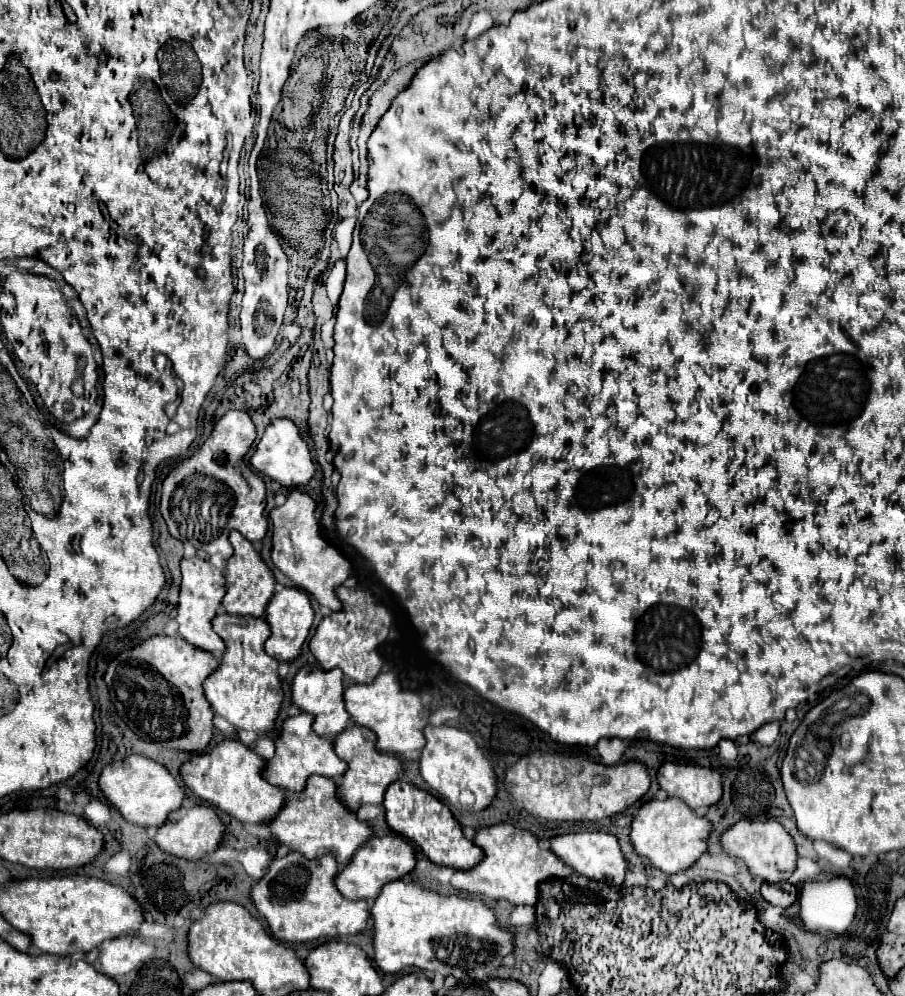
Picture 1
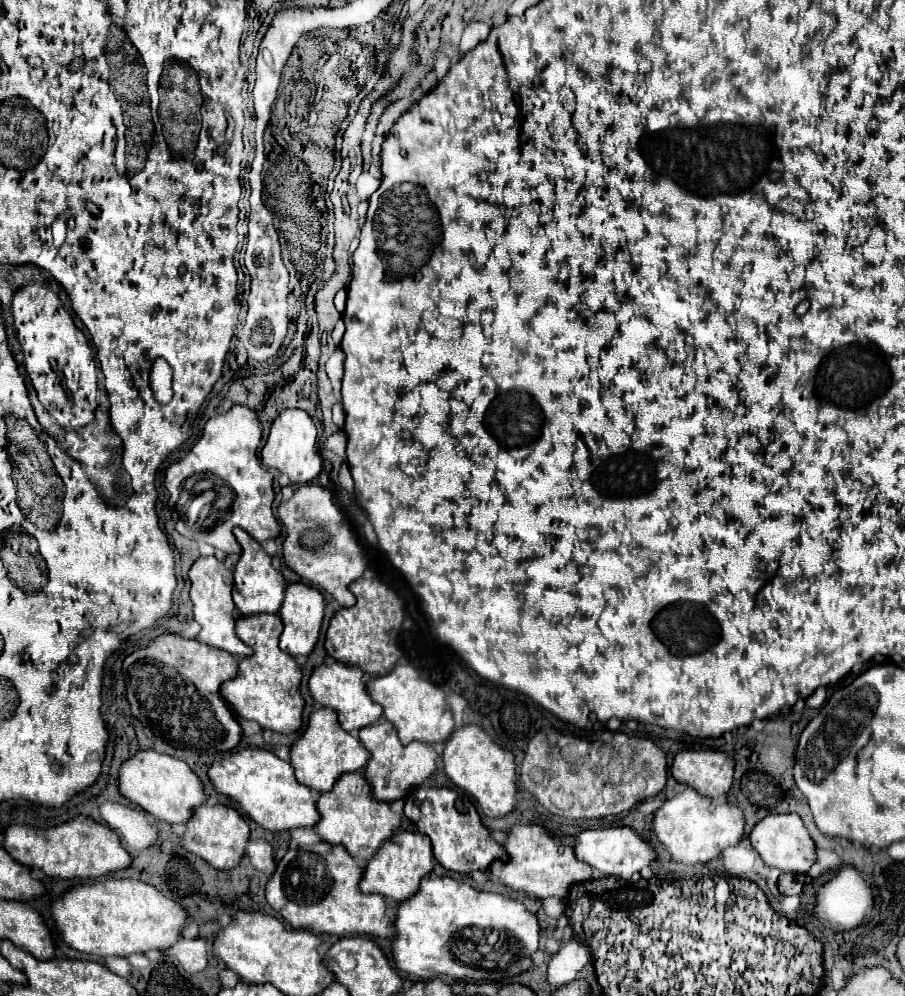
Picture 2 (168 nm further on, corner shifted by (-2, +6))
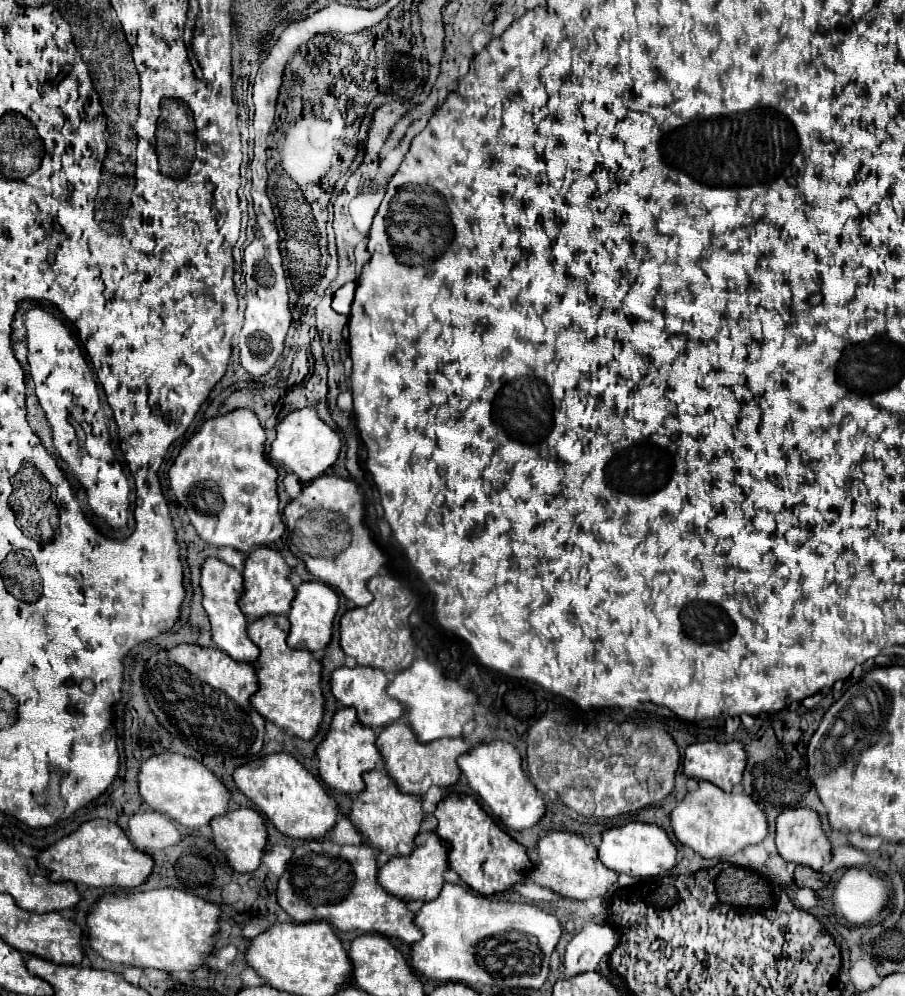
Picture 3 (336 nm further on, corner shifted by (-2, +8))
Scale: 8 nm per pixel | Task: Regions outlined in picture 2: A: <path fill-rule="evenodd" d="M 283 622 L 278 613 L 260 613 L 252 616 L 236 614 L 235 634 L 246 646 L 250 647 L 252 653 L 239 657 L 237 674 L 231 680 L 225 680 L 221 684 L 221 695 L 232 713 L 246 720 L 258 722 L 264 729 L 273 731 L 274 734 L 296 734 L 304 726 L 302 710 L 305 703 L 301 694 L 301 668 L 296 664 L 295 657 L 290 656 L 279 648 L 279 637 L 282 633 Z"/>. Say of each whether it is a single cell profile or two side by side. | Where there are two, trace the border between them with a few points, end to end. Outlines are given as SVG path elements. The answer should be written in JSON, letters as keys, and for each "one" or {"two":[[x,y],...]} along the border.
{"A":"one"}

